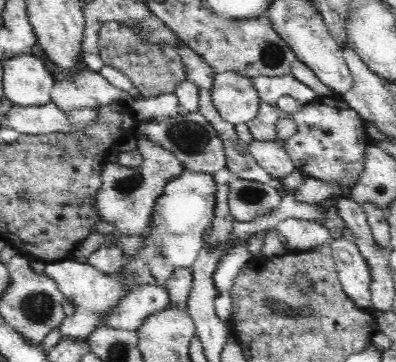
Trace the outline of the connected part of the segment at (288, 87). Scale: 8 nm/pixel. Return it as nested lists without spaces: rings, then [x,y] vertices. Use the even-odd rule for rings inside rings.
[[[292,74],[280,77],[260,76],[253,79],[255,88],[261,97],[261,103],[277,107],[282,96],[294,96],[300,103],[312,103],[317,99],[316,92],[296,80]]]

